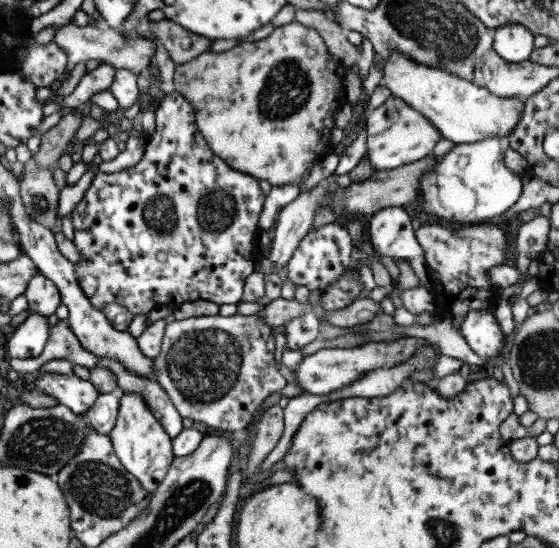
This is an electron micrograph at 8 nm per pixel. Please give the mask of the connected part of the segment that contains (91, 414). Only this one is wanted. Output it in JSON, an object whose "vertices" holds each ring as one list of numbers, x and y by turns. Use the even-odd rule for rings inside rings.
{"vertices":[[119,393,102,394,86,413,86,420,99,433,107,434,114,429,119,414]]}

